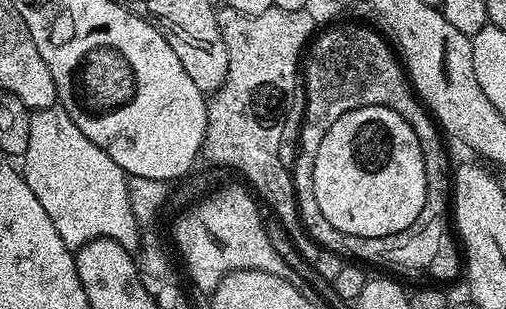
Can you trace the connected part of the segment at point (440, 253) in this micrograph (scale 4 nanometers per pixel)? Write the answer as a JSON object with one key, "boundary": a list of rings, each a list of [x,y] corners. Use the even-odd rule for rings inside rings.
{"boundary":[[[340,24],[337,28],[328,28],[322,32],[311,41],[306,52],[306,63],[302,68],[304,108],[302,107],[296,156],[290,165],[302,226],[308,232],[310,239],[320,245],[325,253],[336,252],[337,257],[343,258],[349,248],[366,248],[362,239],[355,240],[355,237],[342,234],[342,230],[334,230],[334,226],[326,222],[322,210],[318,210],[318,198],[314,198],[314,158],[318,154],[318,146],[326,130],[330,130],[330,126],[334,126],[334,122],[338,122],[342,114],[366,106],[389,108],[394,110],[394,114],[410,122],[422,146],[422,162],[426,166],[428,197],[424,204],[432,204],[432,208],[428,208],[428,212],[418,214],[420,270],[424,276],[432,272],[432,282],[454,279],[459,272],[460,275],[462,272],[462,252],[458,247],[457,237],[450,227],[450,220],[440,220],[440,212],[450,212],[450,189],[454,184],[454,164],[448,161],[448,152],[444,149],[445,137],[442,135],[440,125],[436,123],[432,113],[424,107],[423,100],[416,95],[416,90],[412,87],[399,55],[387,39],[384,41],[374,29],[363,28],[360,24]]]}

